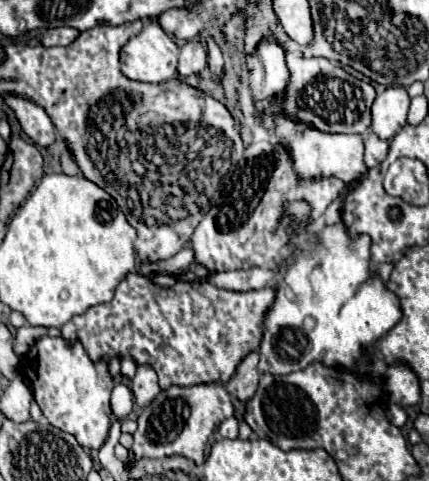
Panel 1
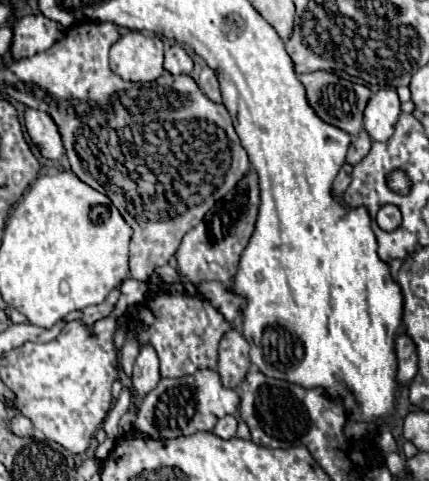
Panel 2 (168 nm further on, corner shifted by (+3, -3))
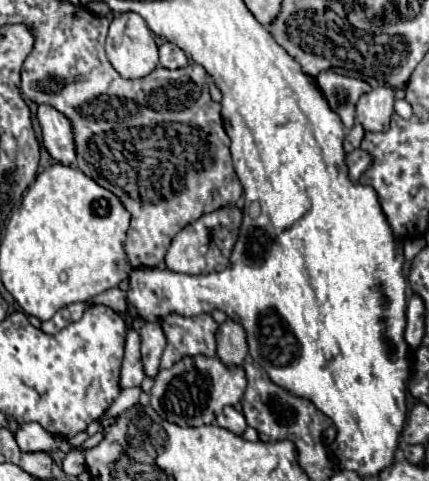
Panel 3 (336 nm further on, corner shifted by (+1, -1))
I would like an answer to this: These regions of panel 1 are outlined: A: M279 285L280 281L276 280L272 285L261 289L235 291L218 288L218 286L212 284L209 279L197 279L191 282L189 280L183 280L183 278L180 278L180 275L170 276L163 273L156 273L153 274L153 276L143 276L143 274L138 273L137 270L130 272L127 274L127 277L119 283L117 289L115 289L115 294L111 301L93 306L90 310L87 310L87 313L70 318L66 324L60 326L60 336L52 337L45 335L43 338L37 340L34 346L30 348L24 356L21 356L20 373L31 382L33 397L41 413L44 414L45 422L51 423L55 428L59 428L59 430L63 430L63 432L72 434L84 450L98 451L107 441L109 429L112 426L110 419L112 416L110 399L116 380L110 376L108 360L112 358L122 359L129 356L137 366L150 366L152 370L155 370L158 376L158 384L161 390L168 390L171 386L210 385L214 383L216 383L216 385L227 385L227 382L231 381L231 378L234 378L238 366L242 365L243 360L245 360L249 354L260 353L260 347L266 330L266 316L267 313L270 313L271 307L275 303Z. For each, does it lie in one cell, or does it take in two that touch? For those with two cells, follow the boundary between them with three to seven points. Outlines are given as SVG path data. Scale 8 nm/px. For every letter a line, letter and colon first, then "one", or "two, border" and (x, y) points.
A: two, border (60, 336), (69, 346), (77, 341), (93, 361), (107, 361)

